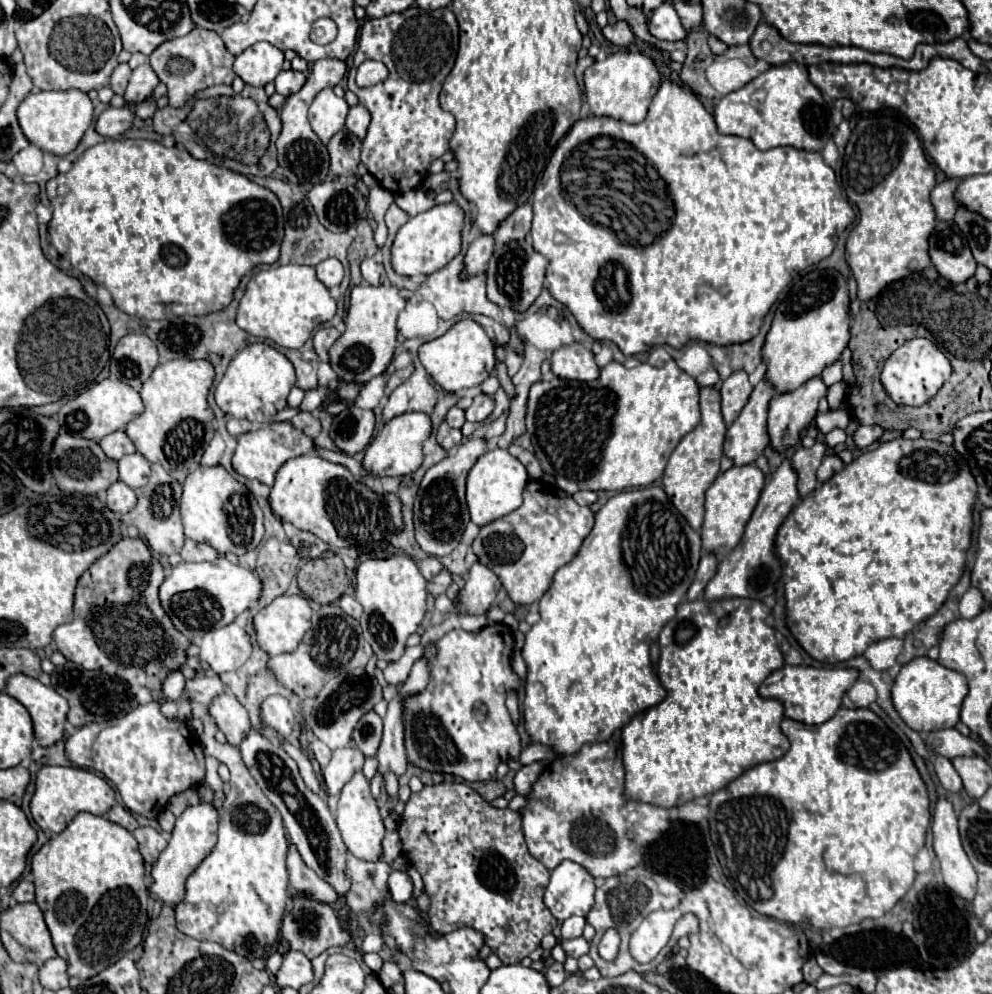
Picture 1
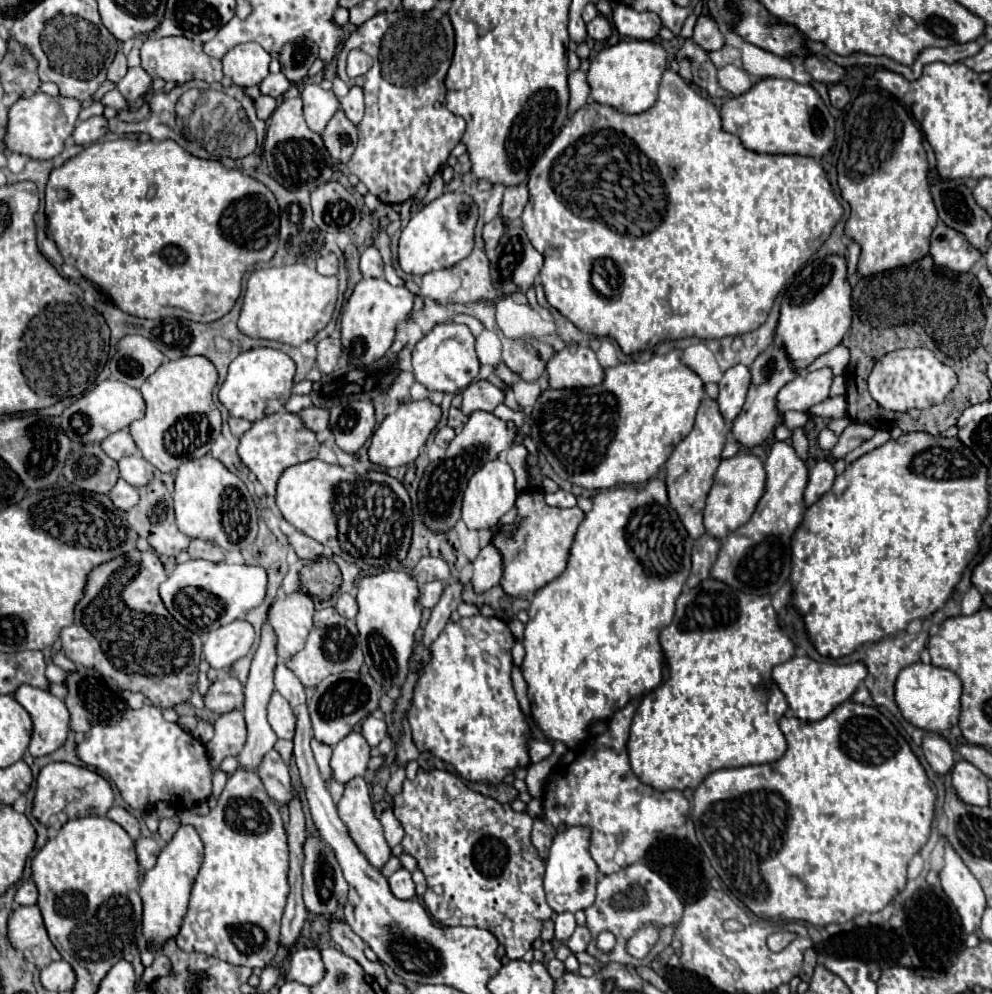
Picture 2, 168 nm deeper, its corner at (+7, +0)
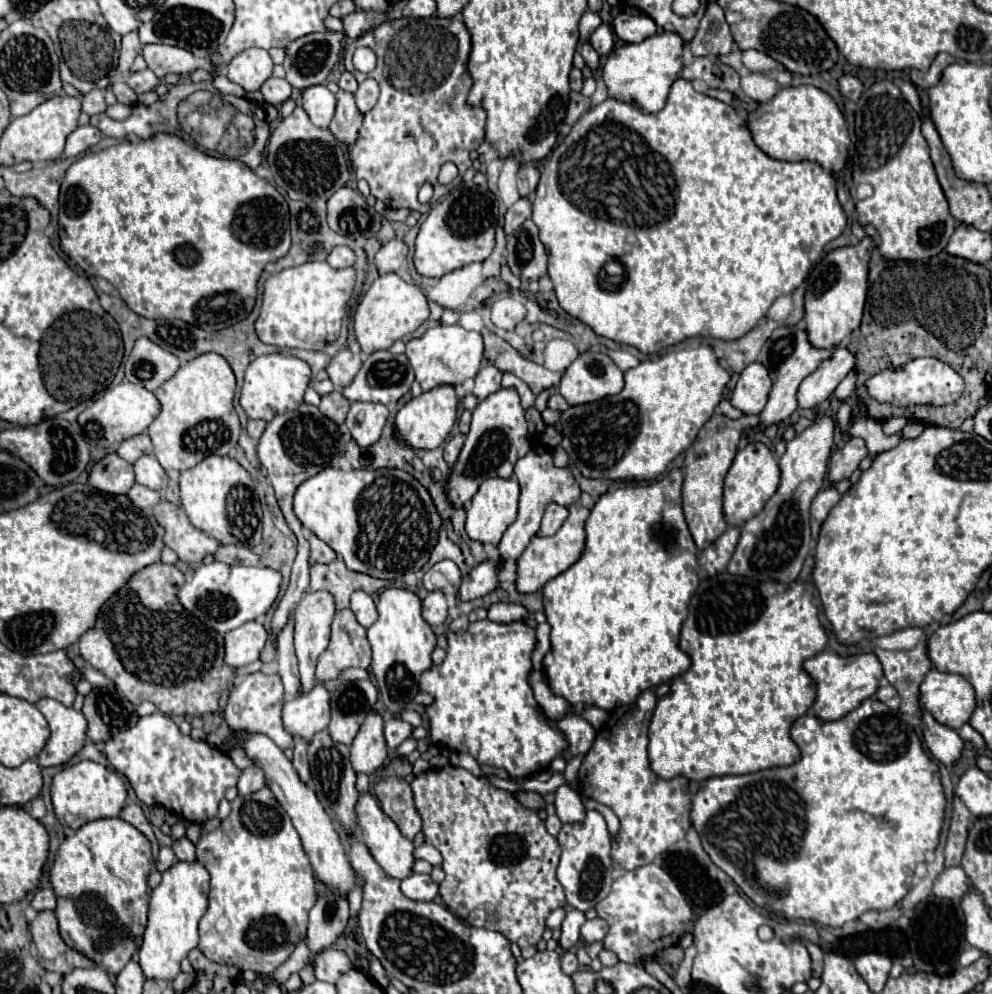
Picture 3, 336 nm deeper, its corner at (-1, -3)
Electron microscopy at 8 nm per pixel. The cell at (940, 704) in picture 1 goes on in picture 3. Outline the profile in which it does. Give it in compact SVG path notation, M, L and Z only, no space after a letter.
M931 669L919 687L919 705L941 725L959 729L971 719L975 691L965 677Z

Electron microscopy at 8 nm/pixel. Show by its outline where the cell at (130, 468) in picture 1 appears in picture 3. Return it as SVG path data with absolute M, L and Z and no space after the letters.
M143 455L135 461L133 465L135 469L135 479L137 483L153 489L153 491L161 491L167 489L167 473L165 469L159 465L159 461L153 455Z

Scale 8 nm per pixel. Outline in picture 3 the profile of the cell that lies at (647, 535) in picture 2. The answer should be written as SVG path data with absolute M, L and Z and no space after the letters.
M679 469L669 471L663 479L649 483L649 485L629 485L629 487L621 487L621 489L613 489L607 491L605 495L599 497L599 501L595 503L595 507L591 509L591 515L585 523L585 549L581 553L581 557L561 575L557 575L555 579L551 579L545 587L543 587L543 607L545 607L545 615L547 615L547 623L551 625L551 651L543 657L543 669L545 669L545 677L549 681L549 689L551 693L555 693L557 697L563 697L565 701L569 701L571 705L571 715L583 715L583 711L587 707L599 707L605 711L613 711L615 707L627 703L631 705L639 693L643 693L649 687L667 683L671 679L675 679L677 675L685 673L691 665L689 657L679 649L677 641L679 641L679 627L683 625L685 617L687 617L687 607L689 601L695 593L695 587L699 585L699 577L697 577L697 547L695 541L687 529L683 511L681 511L681 483L683 483L683 475Z

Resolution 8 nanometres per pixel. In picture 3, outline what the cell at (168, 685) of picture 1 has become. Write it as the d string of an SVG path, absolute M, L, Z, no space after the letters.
M263 787L247 797L237 795L231 801L231 813L213 831L201 829L197 843L197 859L211 875L209 909L199 921L199 949L201 953L225 965L235 965L239 971L257 971L269 975L277 969L295 945L305 939L307 913L315 903L315 879L311 863L303 853L301 839L291 825L285 809L275 801L269 787Z

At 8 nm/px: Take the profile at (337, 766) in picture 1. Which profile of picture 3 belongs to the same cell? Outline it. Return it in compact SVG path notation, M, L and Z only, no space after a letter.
M369 713L351 745L351 765L355 773L373 775L383 767L387 759L387 745L383 739L383 719L377 713Z

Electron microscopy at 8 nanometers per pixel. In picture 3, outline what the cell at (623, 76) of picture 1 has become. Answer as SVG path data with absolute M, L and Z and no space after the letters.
M677 33L653 35L635 45L623 45L609 53L603 67L603 81L607 85L609 97L637 105L645 113L657 113L663 109L671 83L681 73L681 51L683 39Z

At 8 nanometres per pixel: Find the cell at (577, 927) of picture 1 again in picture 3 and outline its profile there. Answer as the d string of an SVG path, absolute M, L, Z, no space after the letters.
M571 909L563 921L563 927L561 927L561 939L559 939L559 945L567 951L567 949L573 949L579 945L581 941L581 935L579 935L579 929L581 925L585 923L585 915L577 909Z

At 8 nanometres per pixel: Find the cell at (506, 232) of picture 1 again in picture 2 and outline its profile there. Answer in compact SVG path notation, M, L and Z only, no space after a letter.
M527 184L507 186L505 196L503 196L503 206L501 206L501 212L499 212L499 214L503 214L503 220L509 222L513 218L519 218L521 212L523 212L523 206L527 204L527 198L529 198Z

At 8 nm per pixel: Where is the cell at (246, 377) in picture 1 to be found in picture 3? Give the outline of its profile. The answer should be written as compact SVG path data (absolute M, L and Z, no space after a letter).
M271 353L271 355L257 357L255 361L249 363L249 367L245 371L239 405L243 407L243 411L247 413L249 419L271 421L275 415L293 411L303 403L303 393L309 385L309 379L311 379L309 365L293 355Z

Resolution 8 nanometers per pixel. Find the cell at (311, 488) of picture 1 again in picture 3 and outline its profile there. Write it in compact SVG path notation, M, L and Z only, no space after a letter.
M327 467L297 487L293 513L303 527L313 531L321 541L327 541L351 571L391 581L401 579L409 569L415 573L427 563L441 527L427 489L399 469L345 473Z

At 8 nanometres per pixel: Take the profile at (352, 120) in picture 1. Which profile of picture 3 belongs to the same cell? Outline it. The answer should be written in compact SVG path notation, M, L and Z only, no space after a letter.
M367 77L363 83L359 83L359 89L355 93L355 101L357 101L357 109L361 113L367 113L375 103L377 103L377 97L379 97L379 85L375 79Z

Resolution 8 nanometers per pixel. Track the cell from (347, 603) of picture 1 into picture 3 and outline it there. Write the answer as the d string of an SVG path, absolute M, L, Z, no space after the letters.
M355 591L351 595L351 611L355 613L357 621L363 625L363 627L371 627L377 619L377 609L375 609L375 603L371 599L371 595L367 595L365 591Z

